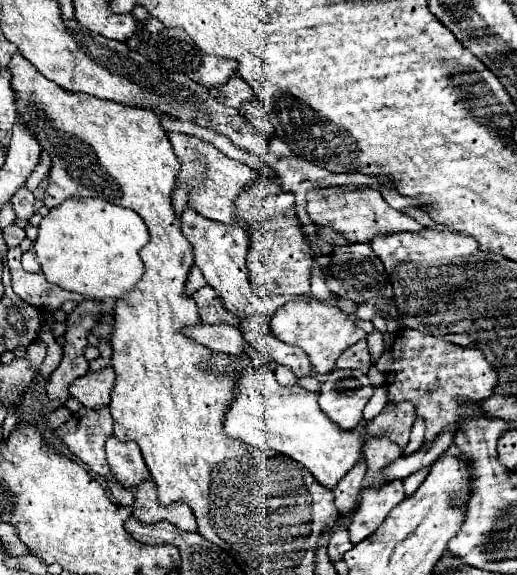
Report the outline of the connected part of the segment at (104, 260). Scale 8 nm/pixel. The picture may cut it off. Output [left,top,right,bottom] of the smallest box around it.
[34,198,148,302]

